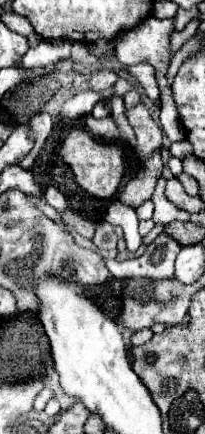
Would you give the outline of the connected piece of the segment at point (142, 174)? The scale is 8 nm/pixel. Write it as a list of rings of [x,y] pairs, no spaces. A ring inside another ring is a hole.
[[[154,150],[152,156],[138,170],[136,178],[126,184],[124,192],[120,194],[120,200],[134,208],[140,206],[144,200],[150,200],[158,178],[162,178],[162,170],[164,170],[164,162],[160,158],[160,150]]]

